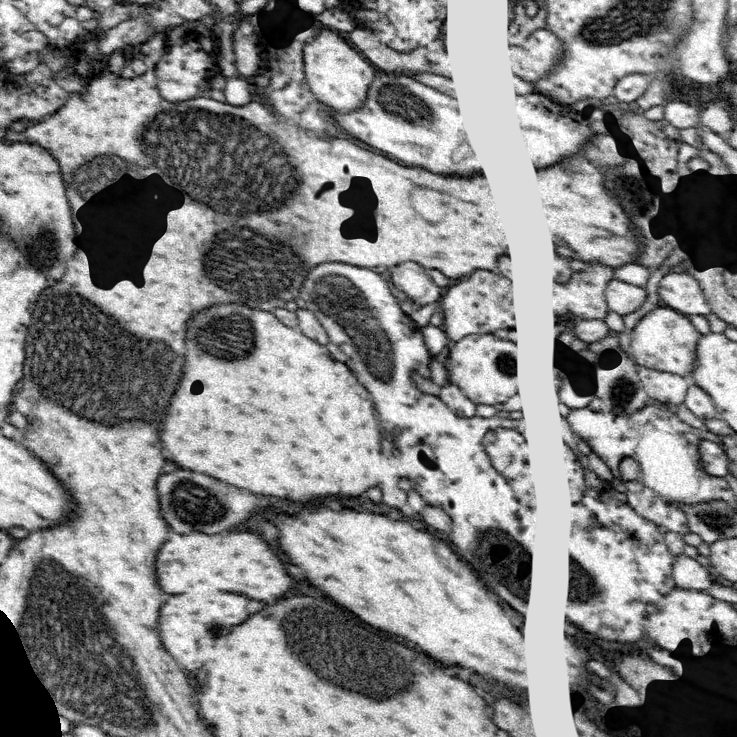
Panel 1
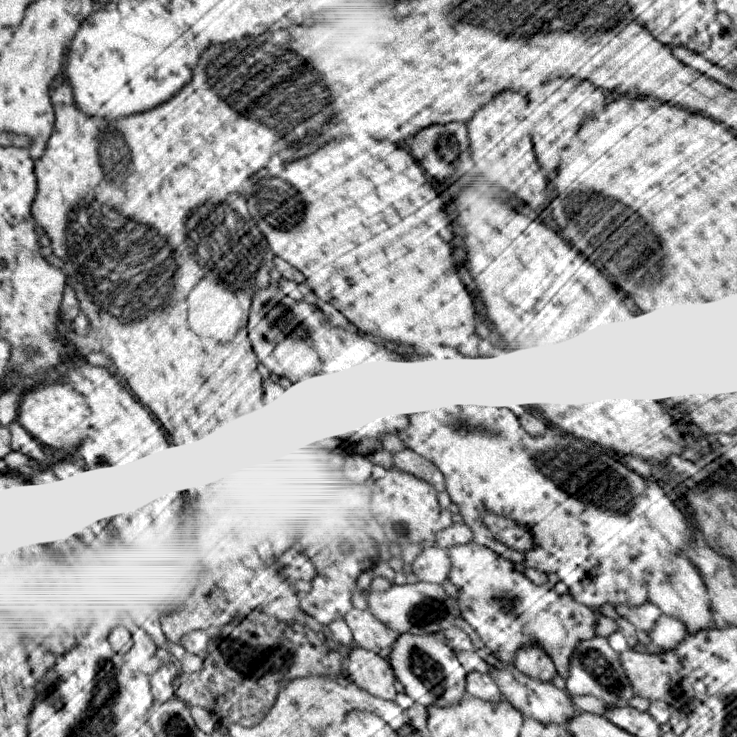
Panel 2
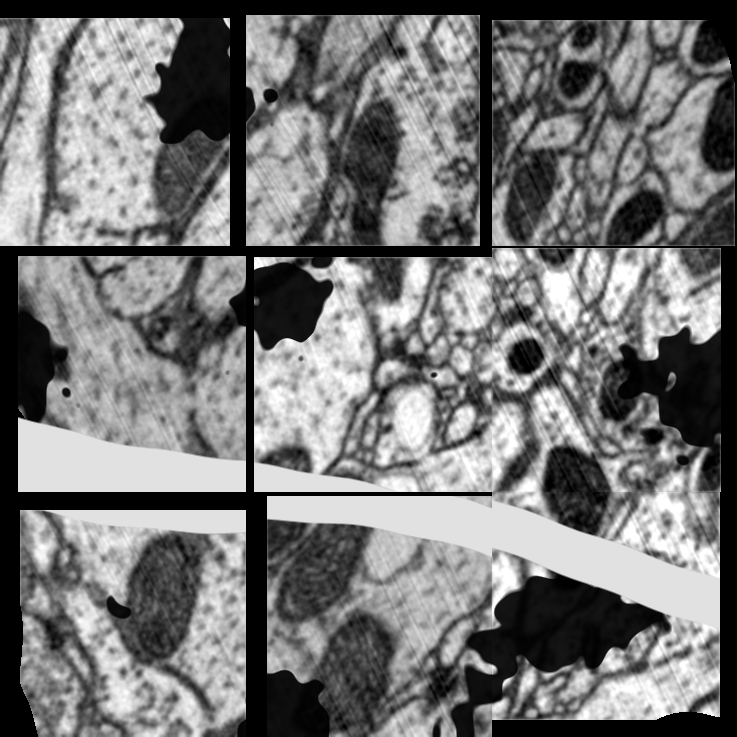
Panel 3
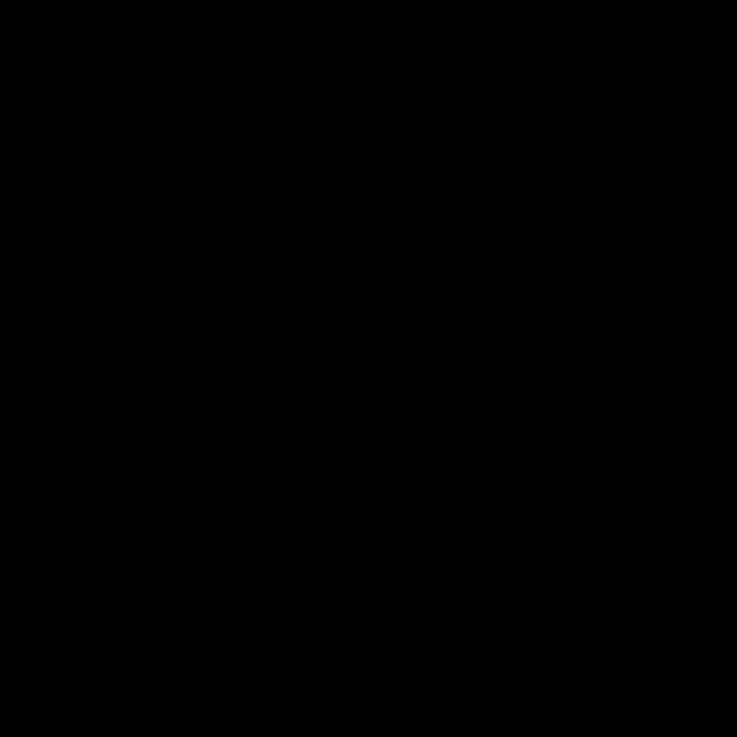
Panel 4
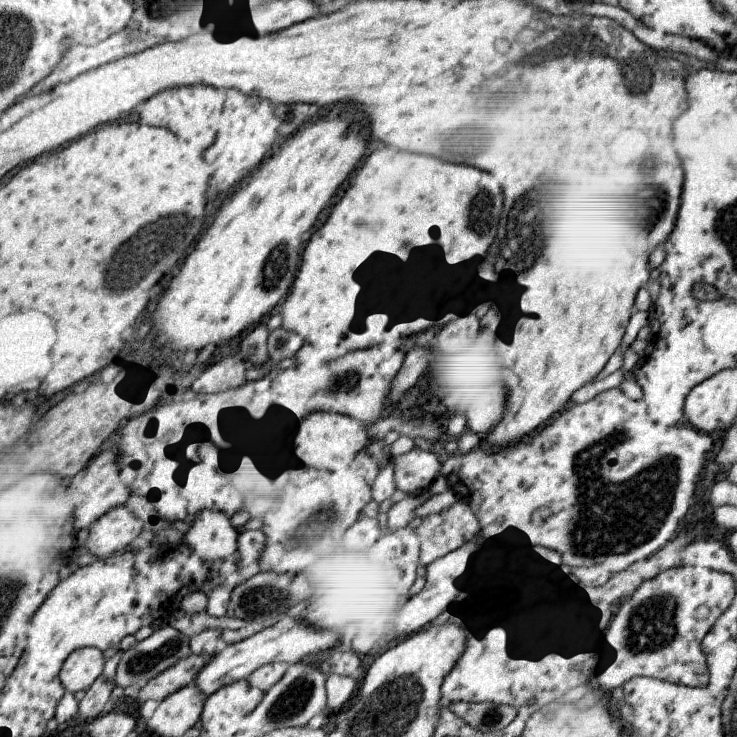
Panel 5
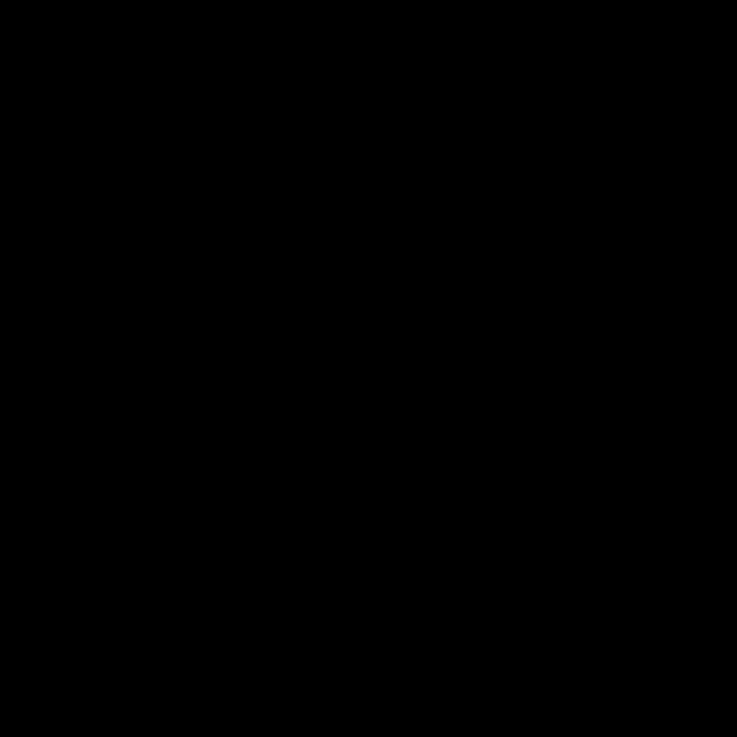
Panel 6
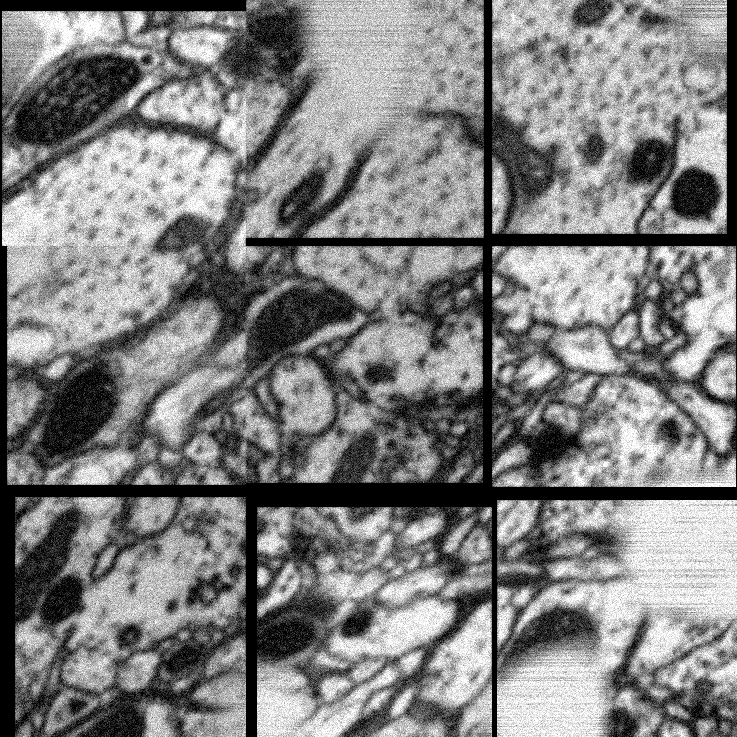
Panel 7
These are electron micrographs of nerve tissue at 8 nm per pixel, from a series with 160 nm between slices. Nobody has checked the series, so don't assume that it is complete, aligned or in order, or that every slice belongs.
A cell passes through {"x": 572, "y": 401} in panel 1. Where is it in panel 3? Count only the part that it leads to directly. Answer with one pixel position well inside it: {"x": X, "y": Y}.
{"x": 506, "y": 261}

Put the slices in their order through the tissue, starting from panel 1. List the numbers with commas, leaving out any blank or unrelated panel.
1, 2, 3, 5, 7

